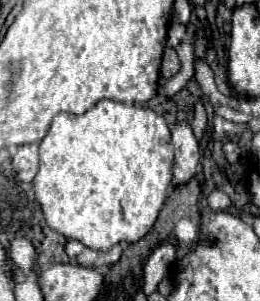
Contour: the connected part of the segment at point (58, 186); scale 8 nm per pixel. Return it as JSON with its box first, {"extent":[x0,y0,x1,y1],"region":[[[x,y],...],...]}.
{"extent":[33,99,173,251],"region":[[[103,99],[83,115],[55,115],[39,145],[39,161],[41,165],[33,179],[33,191],[47,225],[67,239],[75,239],[95,251],[107,251],[115,243],[135,243],[145,237],[171,189],[173,147],[163,115],[119,101]]]}

